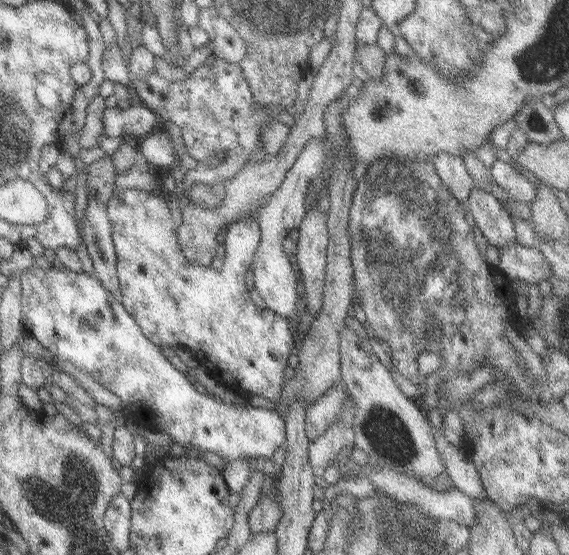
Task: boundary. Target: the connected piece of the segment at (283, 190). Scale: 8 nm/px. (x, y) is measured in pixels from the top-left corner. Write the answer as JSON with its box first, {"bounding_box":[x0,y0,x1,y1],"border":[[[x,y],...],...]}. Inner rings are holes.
{"bounding_box":[249,137,328,320],"border":[[[313,137],[302,148],[296,162],[288,170],[282,184],[270,196],[265,204],[256,212],[255,220],[258,222],[261,238],[253,255],[253,262],[249,269],[252,270],[254,290],[264,300],[265,308],[280,317],[298,320],[297,303],[298,291],[296,290],[296,271],[290,262],[289,255],[282,249],[282,241],[288,236],[290,229],[296,229],[301,224],[306,214],[307,191],[312,185],[312,179],[320,175],[327,163],[328,154],[324,137]]]}

